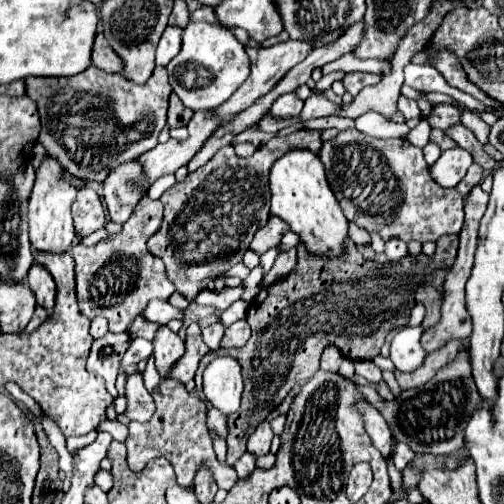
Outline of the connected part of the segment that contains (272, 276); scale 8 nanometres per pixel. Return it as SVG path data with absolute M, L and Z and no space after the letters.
M291 248L289 252L279 254L277 260L275 260L275 264L273 264L273 268L271 268L271 272L263 276L263 286L271 284L271 282L275 282L279 278L283 278L283 274L289 274L291 268L295 266L295 262L297 262L297 250L295 248Z

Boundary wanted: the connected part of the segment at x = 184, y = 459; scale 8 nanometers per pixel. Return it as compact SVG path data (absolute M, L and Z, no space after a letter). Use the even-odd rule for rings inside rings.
M161 380L155 390L151 392L153 400L155 400L155 414L147 424L139 424L139 422L131 422L129 424L129 436L127 436L127 462L129 468L133 472L141 472L143 466L157 458L163 456L171 462L175 474L177 474L177 482L179 484L193 484L193 476L197 466L207 464L211 468L211 472L215 474L217 484L223 490L231 490L237 484L237 472L233 468L225 468L213 452L213 442L207 430L207 404L203 398L199 396L191 396L185 386L181 382L175 380Z

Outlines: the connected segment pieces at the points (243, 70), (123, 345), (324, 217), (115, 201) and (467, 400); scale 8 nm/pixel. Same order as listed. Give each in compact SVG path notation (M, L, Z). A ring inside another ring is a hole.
M189 22L183 28L181 52L167 66L169 84L179 100L191 110L209 110L221 106L245 82L249 74L249 58L243 44L223 26L209 22ZM183 72L195 72L195 84L183 82Z
M107 332L103 338L95 340L91 346L91 354L87 358L87 370L89 374L97 374L101 378L105 378L107 390L109 394L115 398L117 396L117 388L115 388L115 380L119 374L119 366L123 360L123 354L129 348L129 334L111 334Z
M291 150L271 168L271 214L279 216L299 236L311 256L335 258L345 254L349 220L331 192L319 156L307 150Z
M137 158L131 162L123 162L115 170L111 170L111 174L105 178L103 184L105 184L103 198L107 202L109 216L113 222L119 224L129 220L133 208L149 190L143 166L139 164ZM139 182L143 182L143 192Z
M461 348L457 358L445 364L431 382L401 392L401 396L393 402L381 400L375 390L371 392L371 404L383 414L395 440L409 444L417 454L451 454L451 450L459 450L459 446L463 446L465 426L481 404L481 396L471 374L471 358L467 348Z

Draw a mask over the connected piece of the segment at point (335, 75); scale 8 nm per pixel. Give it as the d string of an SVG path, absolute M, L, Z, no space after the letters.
M331 72L331 74L327 74L327 76L323 76L317 84L315 84L315 88L313 88L313 92L315 94L321 94L321 92L325 92L325 90L329 90L331 88L331 84L335 82L335 80L341 80L343 78L343 72Z

